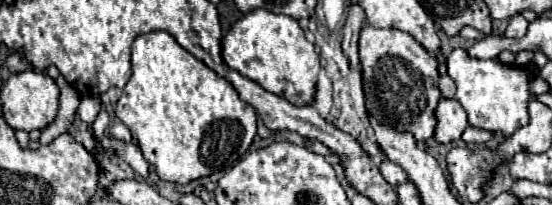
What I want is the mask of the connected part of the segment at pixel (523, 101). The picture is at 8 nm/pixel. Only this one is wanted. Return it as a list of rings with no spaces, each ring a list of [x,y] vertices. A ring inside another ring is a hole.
[[[456,48],[448,56],[448,76],[456,82],[456,100],[466,110],[470,126],[510,136],[528,122],[530,70],[504,66],[498,60],[470,60],[466,50]]]

